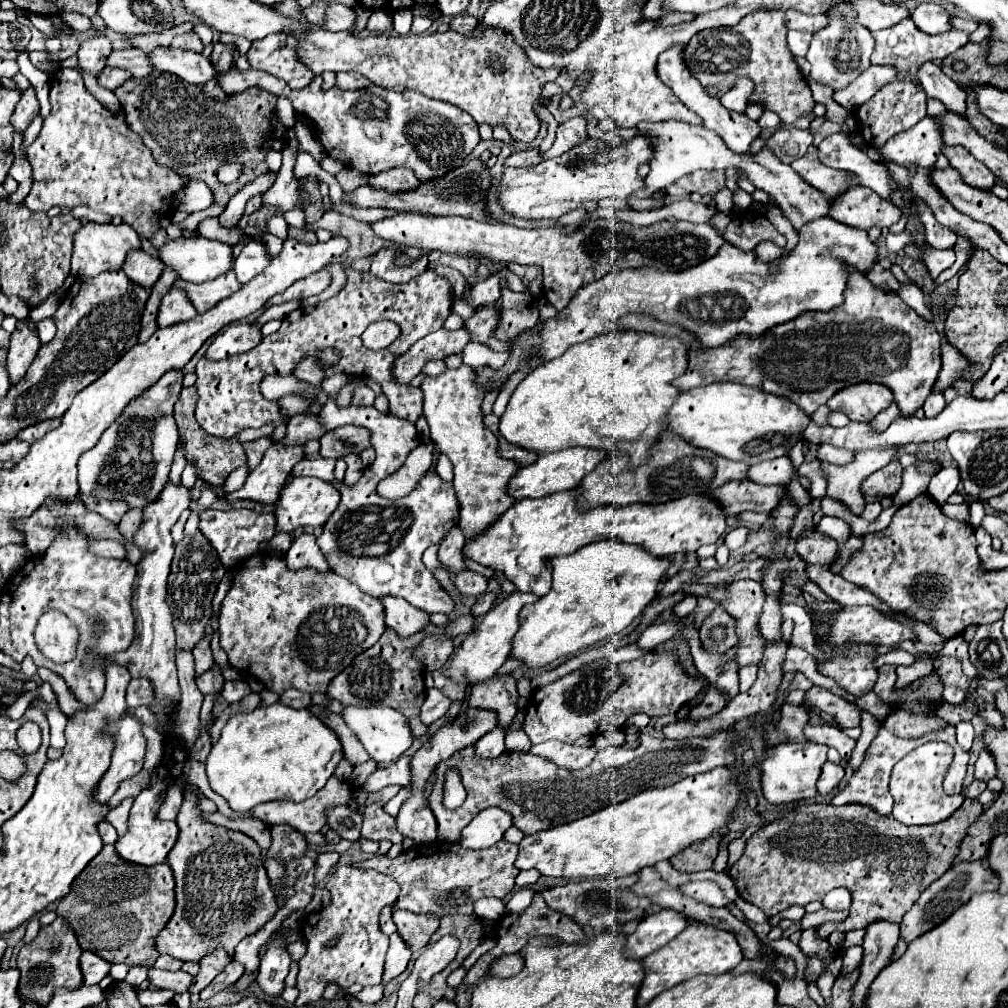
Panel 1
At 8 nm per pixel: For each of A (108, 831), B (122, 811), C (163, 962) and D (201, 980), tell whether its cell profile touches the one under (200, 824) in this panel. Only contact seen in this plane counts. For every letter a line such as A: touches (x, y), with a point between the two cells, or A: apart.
A: apart
B: apart
C: touches (172, 956)
D: touches (214, 949)

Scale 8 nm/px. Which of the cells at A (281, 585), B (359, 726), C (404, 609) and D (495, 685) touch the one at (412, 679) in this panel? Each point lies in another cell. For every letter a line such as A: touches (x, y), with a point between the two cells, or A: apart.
A: touches (352, 660)
B: touches (386, 706)
C: touches (406, 637)
D: apart

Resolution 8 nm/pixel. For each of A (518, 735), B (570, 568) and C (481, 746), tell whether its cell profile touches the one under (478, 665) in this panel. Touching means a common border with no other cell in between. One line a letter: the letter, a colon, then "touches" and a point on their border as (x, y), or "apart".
A: apart
B: touches (520, 624)
C: apart

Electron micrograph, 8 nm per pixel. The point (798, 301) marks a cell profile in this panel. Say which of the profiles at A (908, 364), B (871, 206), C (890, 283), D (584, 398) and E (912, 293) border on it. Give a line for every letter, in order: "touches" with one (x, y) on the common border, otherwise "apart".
A: touches (783, 322)
B: touches (846, 224)
C: touches (869, 266)
D: touches (580, 342)
E: apart

